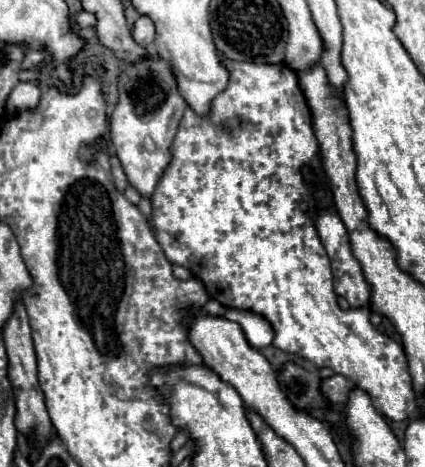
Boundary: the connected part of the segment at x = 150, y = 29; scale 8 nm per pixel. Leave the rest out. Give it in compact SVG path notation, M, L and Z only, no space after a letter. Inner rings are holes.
M138 17L132 29L132 37L140 47L150 47L154 43L154 23L148 17Z

